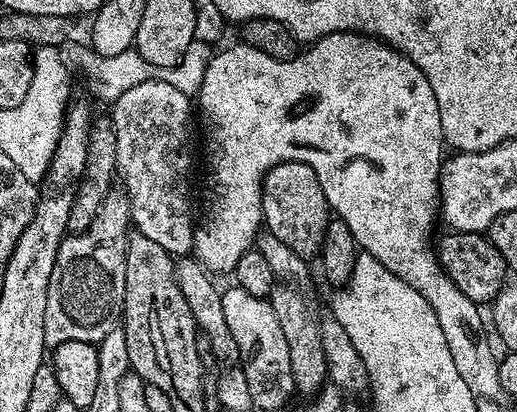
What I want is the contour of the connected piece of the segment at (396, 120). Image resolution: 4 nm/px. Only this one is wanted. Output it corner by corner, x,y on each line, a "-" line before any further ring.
341,31
340,33
332,33
331,35
325,35
322,39
317,40
313,45
303,50
300,54
295,57
295,59
277,59
276,57
268,57
268,53
264,53
260,49
255,47
248,47
245,45
237,45
238,47
230,47
227,51
222,51
219,55
214,55
210,59
210,64
206,67
206,72
202,75
202,88
198,91
198,99
196,95
196,107
202,110
202,119
206,122
206,135
210,138
210,188
206,191
206,216
201,216
200,222
195,226
194,229
194,249
193,254
196,256
199,263
206,268
207,272
215,273
214,271
226,271
226,273
233,272
234,266
240,257
244,257
244,253
248,253
256,243
256,240
263,230
264,224
262,221
262,179
271,171
276,165
281,163
287,163
288,161
296,161
297,163
303,163
312,168
316,173
316,177
320,177
320,185
324,189
324,197
328,201
331,212
337,218
342,219
348,225
348,229
352,229
352,237
358,243
359,248
365,254
376,257
376,261
380,261
380,265
384,265
384,269
388,269
392,273
396,273
396,277
400,277
406,283
415,287
419,293
422,294
424,299
432,305
432,309
436,313
436,321
440,321
440,329
444,333
444,341
448,341
448,353
452,353
452,362
456,364
456,373
460,373
460,377
464,377
464,385
468,385
468,389
471,391
472,395
478,395
478,387
486,387
486,385
500,385
500,377
498,376
498,359
494,351
490,348
490,339
486,336
486,327
482,324
482,315
480,312
479,304
473,303
468,297
464,297
464,293
460,293
460,289
456,289
456,285
448,277
448,273
444,273
442,266
438,264
438,256
432,250
432,239
430,243
430,230
434,227
434,219
436,223
436,216
440,211
440,204
438,202
438,176
442,174
442,164
444,162
444,154
442,155
442,147
444,148
444,140
442,137
442,126
440,125
440,105
436,101
436,93
432,93
432,85
428,85
428,77
424,72
419,69
405,55
402,51
397,51
394,47
391,47
389,43
373,36
373,35
363,35
361,31

